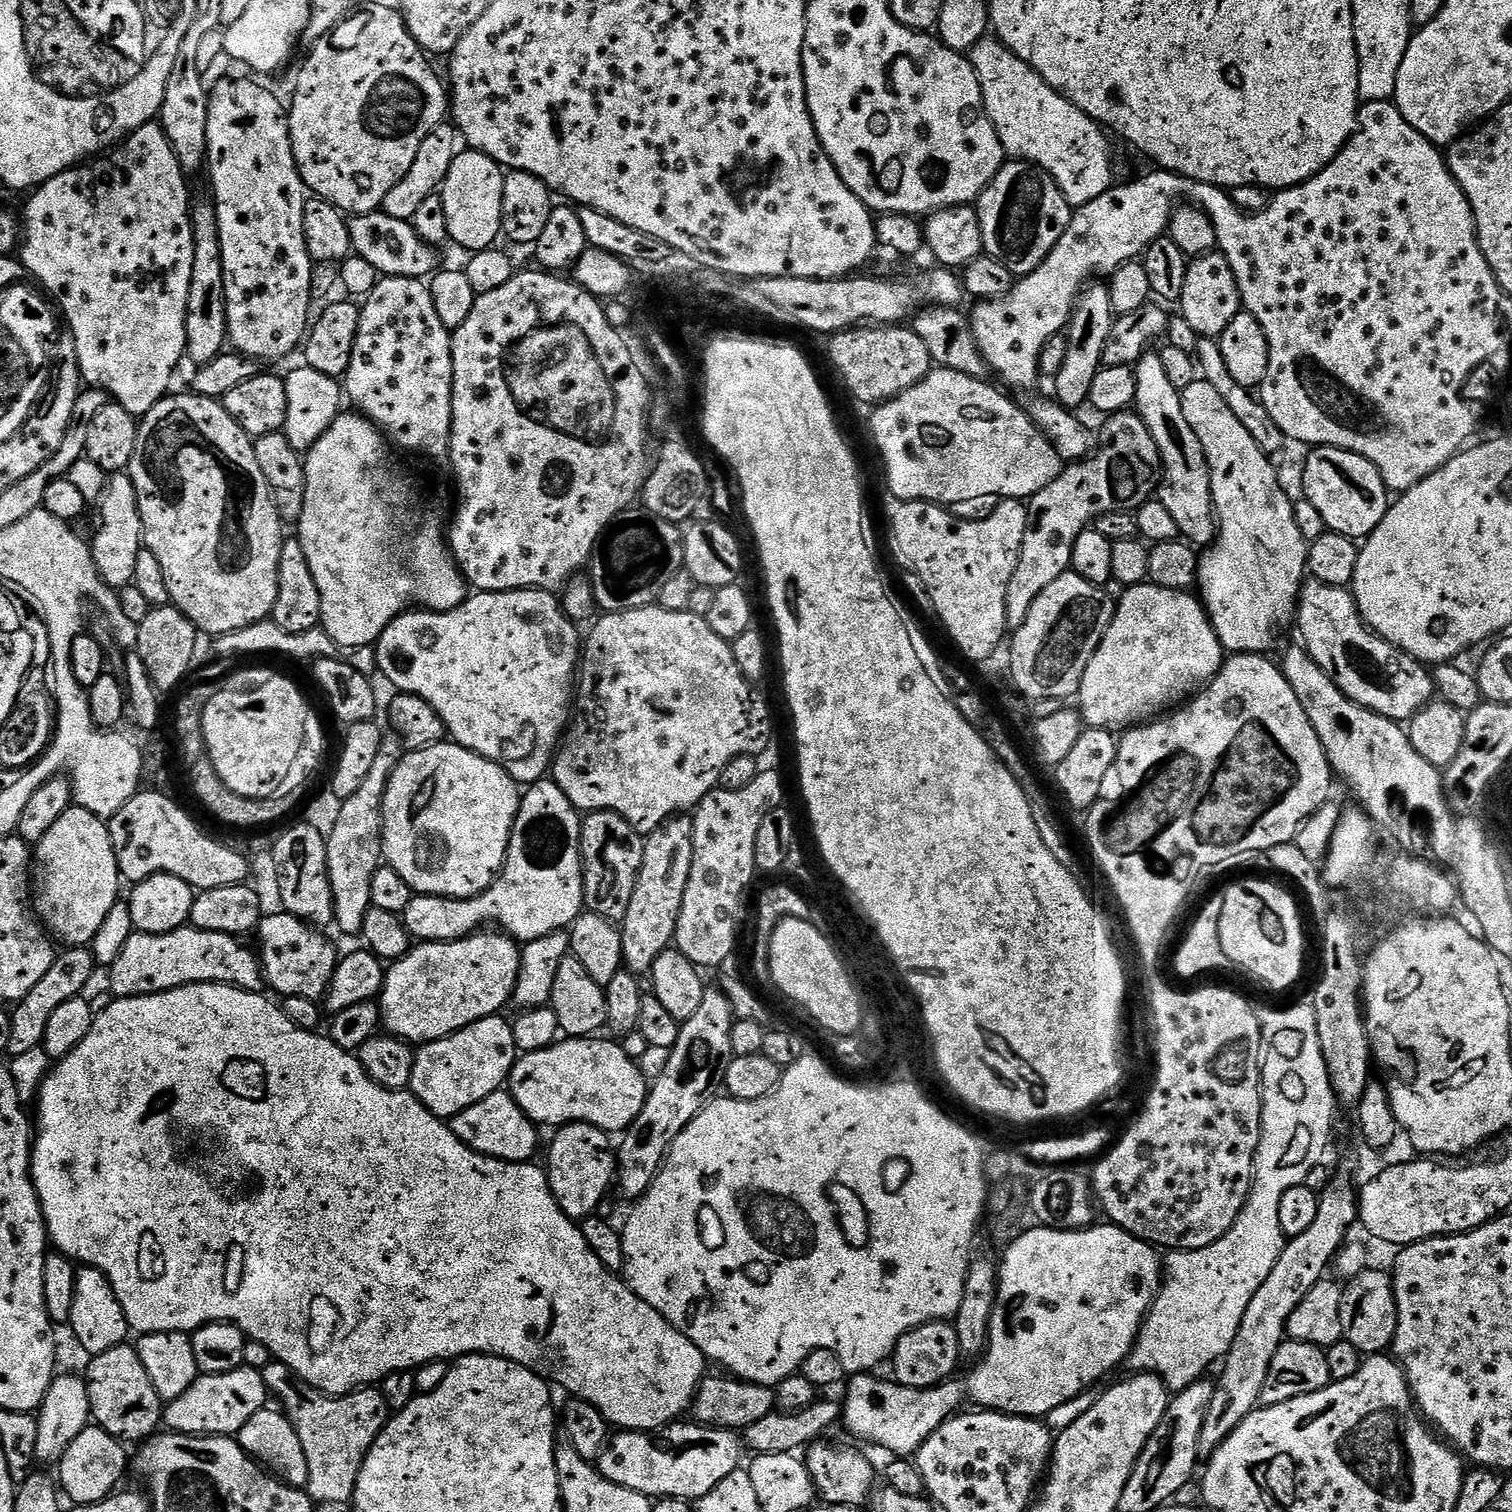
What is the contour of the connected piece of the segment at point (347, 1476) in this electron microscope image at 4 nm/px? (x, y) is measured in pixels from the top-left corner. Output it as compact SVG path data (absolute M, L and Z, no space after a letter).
M273 1362L262 1371L264 1385L275 1399L277 1396L284 1400L283 1411L296 1427L298 1442L302 1442L308 1471L308 1495L317 1505L347 1505L354 1494L362 1462L390 1419L382 1394L375 1387L365 1386L347 1396L328 1396L316 1388L309 1388L307 1382L285 1364Z

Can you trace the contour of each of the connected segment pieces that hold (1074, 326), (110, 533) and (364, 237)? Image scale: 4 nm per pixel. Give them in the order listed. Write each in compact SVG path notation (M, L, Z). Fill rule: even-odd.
M1096 282L1085 287L1075 308L1072 309L1072 319L1068 321L1066 359L1062 362L1062 370L1058 370L1058 374L1054 377L1056 384L1054 400L1063 408L1080 410L1080 407L1088 404L1090 386L1094 386L1094 378L1102 367L1102 350L1106 348L1106 338L1110 338L1113 319L1114 313L1107 283Z
M116 474L107 481L107 488L99 501L100 508L100 529L96 532L96 537L91 537L92 557L96 559L96 565L100 570L100 576L105 583L113 590L119 590L133 583L136 574L136 563L138 554L142 550L142 541L144 539L144 524L140 521L140 507L138 498L134 490L134 482L131 475Z
M377 210L364 216L352 216L350 227L355 255L370 262L370 266L374 266L374 270L381 277L424 280L441 267L440 260L436 257L437 249L426 243L409 221L390 218L383 210Z

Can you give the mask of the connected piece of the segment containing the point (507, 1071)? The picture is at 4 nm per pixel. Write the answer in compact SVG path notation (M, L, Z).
M487 1016L452 1036L416 1048L410 1091L426 1110L441 1118L451 1118L505 1087L518 1059L518 1049L512 1024L502 1017Z

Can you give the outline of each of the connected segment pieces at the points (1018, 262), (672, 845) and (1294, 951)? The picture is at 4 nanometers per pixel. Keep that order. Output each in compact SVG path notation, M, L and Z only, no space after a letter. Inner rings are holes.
M1015 158L1000 167L974 207L982 226L984 252L1002 262L1016 278L1029 276L1046 262L1062 234L1066 234L1074 211L1049 172Z
M691 815L670 816L665 824L658 826L658 830L647 833L642 870L634 886L634 898L630 898L630 910L626 910L620 928L623 967L627 971L635 974L651 973L658 956L673 947L678 914L682 910L682 898L686 894L686 882L690 882L690 866L693 862Z
M1240 880L1237 884L1232 884L1222 892L1224 901L1222 902L1222 918L1220 919L1220 941L1222 950L1226 954L1229 965L1241 968L1244 972L1249 972L1256 980L1261 980L1268 988L1288 988L1300 976L1300 971L1304 968L1304 924L1300 921L1300 912L1296 909L1296 900L1284 888L1279 888L1276 884L1267 884L1264 880Z

